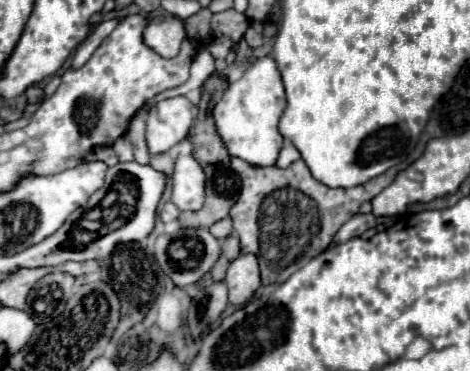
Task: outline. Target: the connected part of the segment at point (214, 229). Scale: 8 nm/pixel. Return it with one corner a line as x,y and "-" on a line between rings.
225,217
225,219
217,221
215,225
211,225
211,227
209,227
209,231
211,231
217,239
225,239
225,237
231,233
231,219
229,219
229,217

